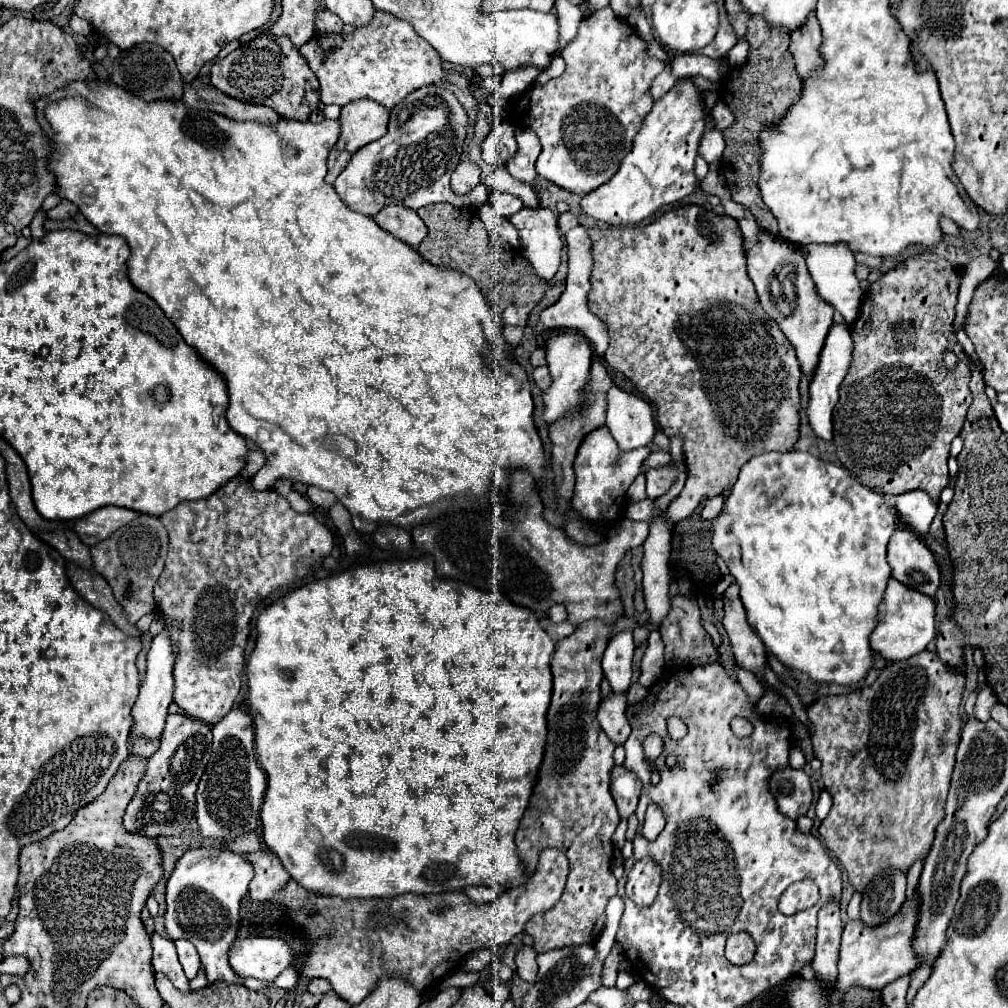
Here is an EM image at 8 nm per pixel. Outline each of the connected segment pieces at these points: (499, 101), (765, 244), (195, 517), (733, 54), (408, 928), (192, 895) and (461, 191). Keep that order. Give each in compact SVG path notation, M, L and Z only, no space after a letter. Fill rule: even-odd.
M524 67L524 69L518 69L518 71L506 71L504 73L504 79L502 79L502 85L490 95L488 103L490 107L494 109L504 109L512 99L516 99L518 95L524 93L524 89L528 89L534 81L536 75L540 75L542 71L538 69L532 69L532 67Z
M760 231L758 243L746 253L746 259L748 259L748 275L756 285L756 293L762 309L780 325L782 333L794 345L802 373L812 377L820 357L820 349L824 347L828 329L832 325L834 307L828 305L818 295L816 285L806 269L804 255L798 247L784 243L782 239L778 239L768 231ZM786 303L792 307L790 315L786 315Z
M238 477L206 499L176 505L160 519L170 535L170 551L154 587L154 601L166 619L166 627L170 627L176 655L172 697L184 715L214 725L232 709L242 687L244 649L256 607L278 587L300 581L312 563L330 555L334 537L312 513L296 513L274 489L254 491L250 481L240 481Z
M744 37L738 39L738 43L729 51L727 60L733 67L740 67L746 62L746 53L748 53L750 44Z
M544 849L540 853L538 869L536 873L520 887L508 889L496 903L470 903L470 899L464 895L462 889L458 891L446 891L446 893L434 893L434 895L398 895L396 899L354 899L344 901L336 897L326 897L320 893L312 893L304 887L300 887L294 879L290 879L280 891L276 891L276 899L273 903L283 907L287 914L286 924L296 931L308 936L308 951L302 957L304 963L304 977L314 979L322 977L328 979L332 989L346 999L350 1005L360 1003L374 987L380 977L386 975L404 975L408 981L418 989L424 991L428 985L436 983L446 975L450 969L454 969L464 955L470 951L488 947L498 949L502 945L508 945L514 937L518 937L524 931L526 921L552 907L566 885L568 877L568 859L562 851L556 849Z
M198 847L186 851L174 865L166 883L166 933L172 941L188 939L202 959L208 981L240 985L242 979L228 967L228 947L238 933L240 899L252 879L252 863L240 853L220 847Z
M462 161L458 163L456 171L452 173L452 191L456 195L466 195L470 193L476 185L480 183L480 169L472 161Z

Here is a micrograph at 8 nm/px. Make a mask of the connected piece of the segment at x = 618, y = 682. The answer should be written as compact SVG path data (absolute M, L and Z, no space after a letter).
M622 631L610 639L608 651L602 659L602 673L608 679L612 691L626 693L632 679L632 655L634 639L632 631Z

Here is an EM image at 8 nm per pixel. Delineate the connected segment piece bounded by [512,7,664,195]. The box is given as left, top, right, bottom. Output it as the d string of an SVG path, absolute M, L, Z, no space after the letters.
M610 7L584 17L576 37L566 45L566 71L560 77L550 79L544 87L534 85L512 109L512 121L522 129L532 129L542 143L542 153L536 161L538 175L558 187L582 195L604 185L618 171L624 155L632 149L632 139L654 105L650 83L662 69L664 63L646 55L646 43L628 23L616 19Z

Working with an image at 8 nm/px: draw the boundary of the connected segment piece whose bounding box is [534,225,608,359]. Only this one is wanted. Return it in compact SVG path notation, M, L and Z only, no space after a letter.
M578 225L572 231L566 233L566 243L568 243L568 277L566 277L566 289L562 293L562 297L548 309L542 311L538 323L534 325L534 333L542 335L546 331L554 331L554 329L564 329L564 331L576 331L580 333L592 347L596 357L604 357L606 347L608 347L608 331L606 325L590 313L588 303L586 303L586 295L590 291L590 269L592 269L592 257L590 257L590 249L592 249L592 241L588 237L588 231Z

